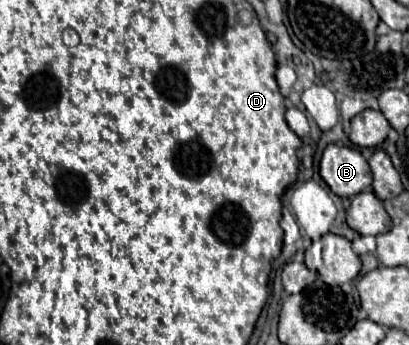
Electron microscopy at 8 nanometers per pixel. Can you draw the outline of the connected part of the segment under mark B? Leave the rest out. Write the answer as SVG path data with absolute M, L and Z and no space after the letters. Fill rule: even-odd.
M327 145L319 161L319 175L339 197L353 197L371 187L371 169L351 147Z

